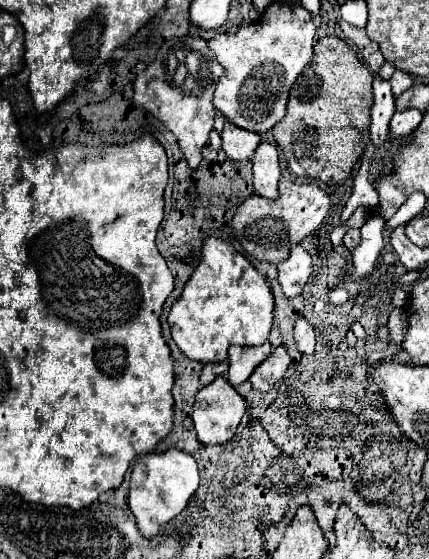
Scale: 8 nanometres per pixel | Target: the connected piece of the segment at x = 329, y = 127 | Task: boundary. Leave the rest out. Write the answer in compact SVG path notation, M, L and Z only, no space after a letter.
M326 36L318 40L314 46L314 58L304 68L300 78L296 78L290 100L286 108L286 116L272 128L274 140L286 156L288 168L294 176L306 176L322 180L324 184L340 182L350 176L352 166L360 160L368 144L368 110L372 106L372 74L358 60L354 48L350 48L342 38Z

